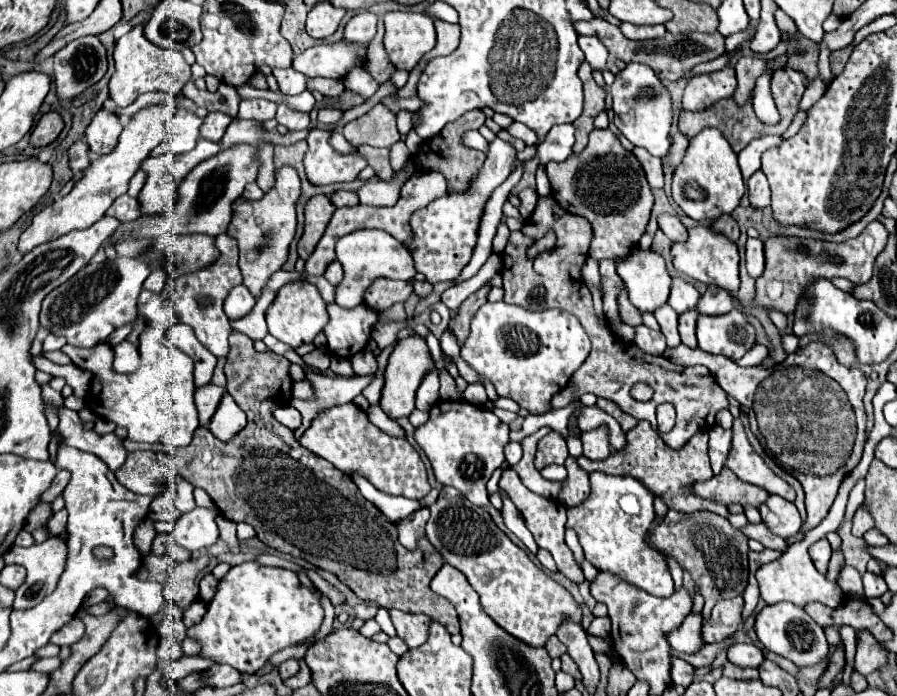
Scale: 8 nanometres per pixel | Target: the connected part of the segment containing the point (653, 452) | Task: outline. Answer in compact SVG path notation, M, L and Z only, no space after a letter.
M640 420L636 428L628 430L626 438L628 438L626 450L614 452L606 460L600 460L600 462L594 462L586 456L580 456L578 458L580 468L584 468L586 472L600 470L600 472L614 474L614 476L632 476L638 482L642 482L650 492L654 492L654 496L664 498L668 508L672 508L676 512L682 512L682 514L690 514L690 512L696 512L696 510L710 510L710 512L716 512L724 518L730 516L726 506L688 494L688 484L690 482L706 480L706 478L714 476L712 468L710 468L710 458L708 458L708 434L698 432L690 438L690 442L684 448L672 450L662 442L662 438L642 438L642 420Z

